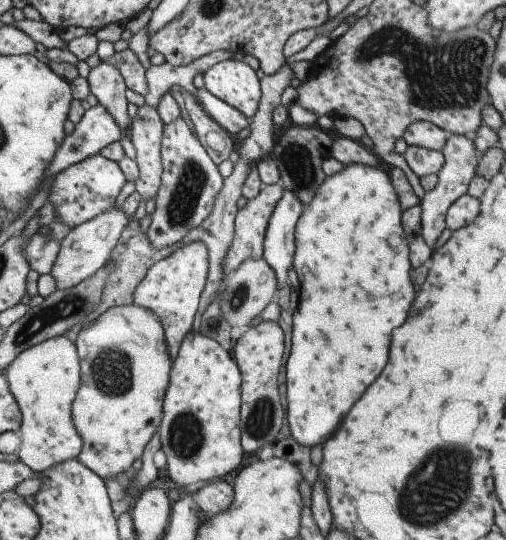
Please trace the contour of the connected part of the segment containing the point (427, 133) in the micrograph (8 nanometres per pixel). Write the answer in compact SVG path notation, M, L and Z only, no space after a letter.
M429 121L412 122L404 132L403 140L408 146L425 147L443 151L450 133Z

